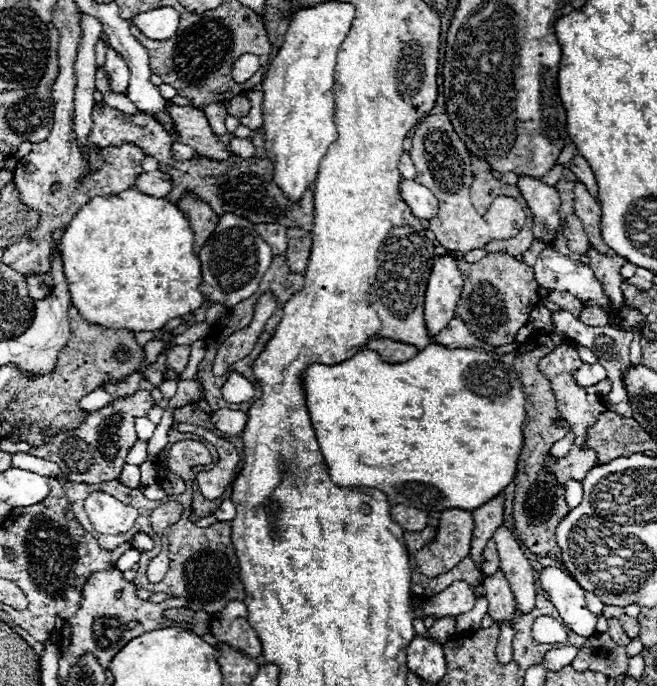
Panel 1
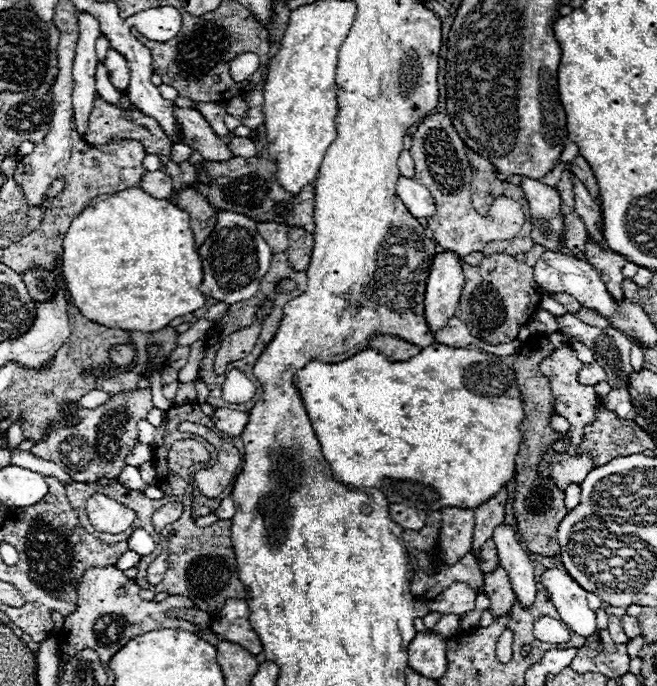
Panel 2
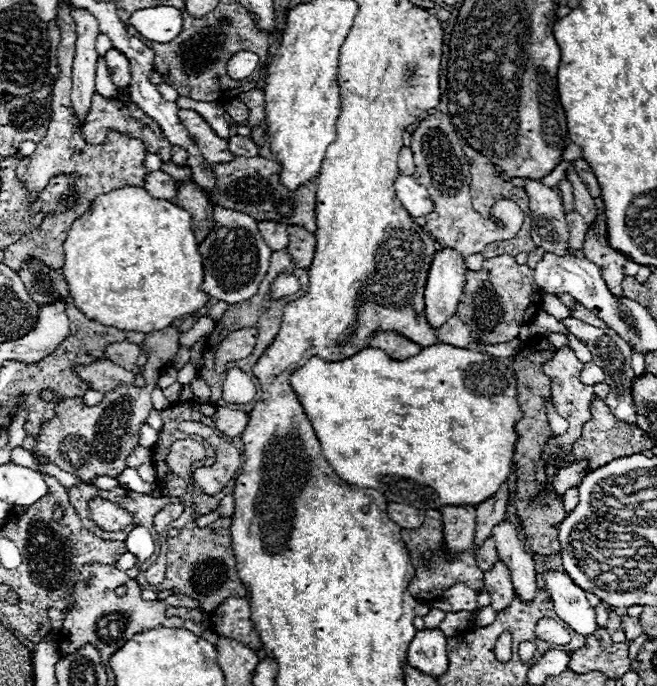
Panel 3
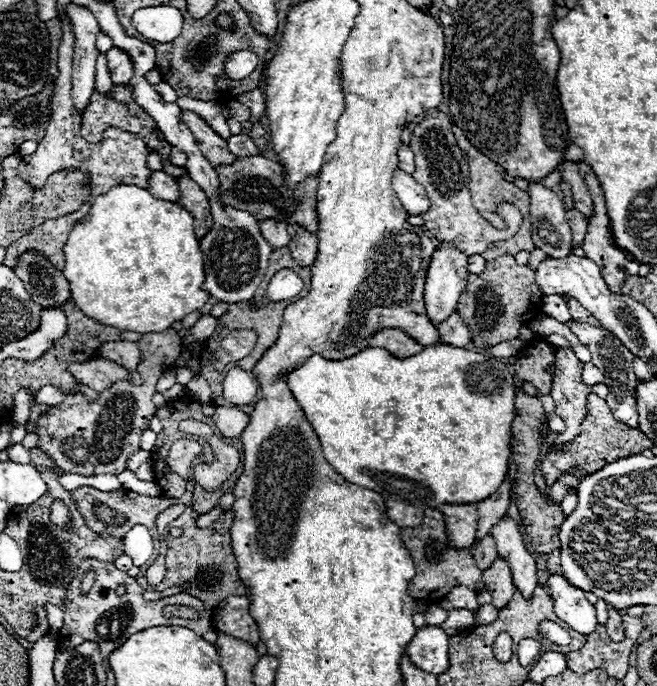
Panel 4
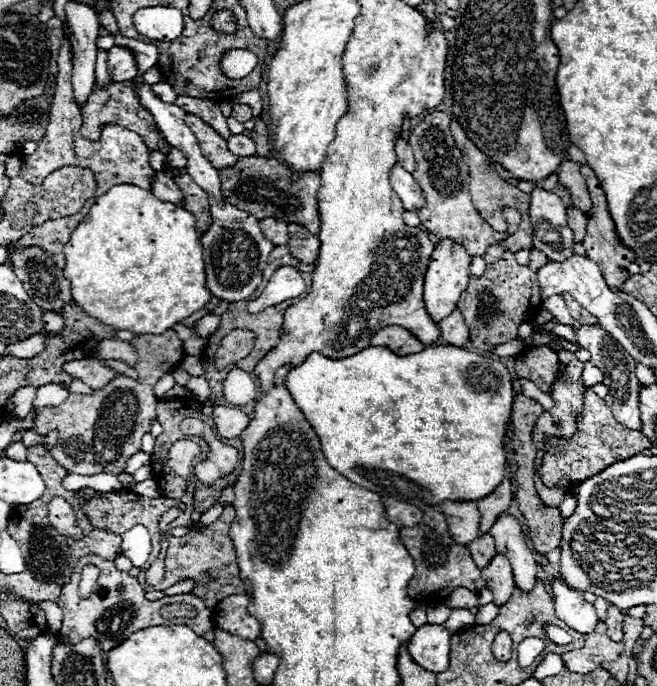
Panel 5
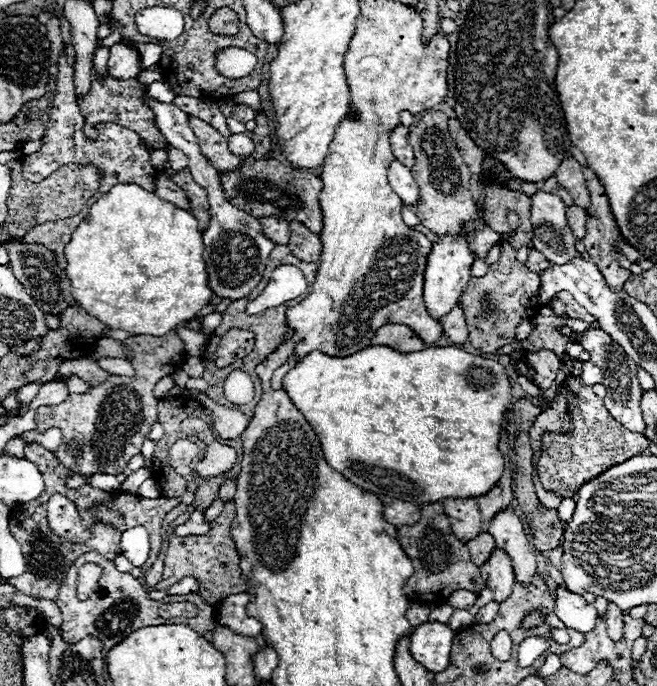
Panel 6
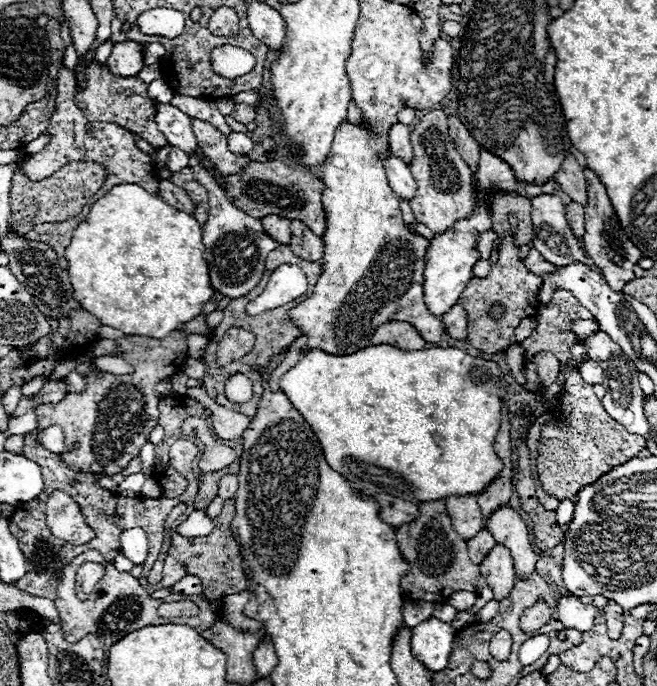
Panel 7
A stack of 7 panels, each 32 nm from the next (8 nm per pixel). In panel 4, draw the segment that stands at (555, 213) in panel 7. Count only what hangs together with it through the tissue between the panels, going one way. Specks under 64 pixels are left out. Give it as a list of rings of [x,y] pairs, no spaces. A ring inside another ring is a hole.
[[[538,182],[530,184],[528,194],[530,194],[530,220],[532,220],[534,246],[544,250],[544,254],[554,256],[554,258],[570,256],[572,254],[572,230],[566,222],[566,208],[564,208],[562,198]]]

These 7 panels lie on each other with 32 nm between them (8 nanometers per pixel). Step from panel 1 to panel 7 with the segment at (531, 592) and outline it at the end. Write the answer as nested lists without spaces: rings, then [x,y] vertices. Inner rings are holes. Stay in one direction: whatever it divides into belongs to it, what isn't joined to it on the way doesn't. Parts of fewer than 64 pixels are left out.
[[[510,504],[494,510],[488,518],[486,528],[492,532],[496,542],[510,548],[518,580],[530,576],[530,572],[536,570],[536,552],[532,548],[528,524]]]

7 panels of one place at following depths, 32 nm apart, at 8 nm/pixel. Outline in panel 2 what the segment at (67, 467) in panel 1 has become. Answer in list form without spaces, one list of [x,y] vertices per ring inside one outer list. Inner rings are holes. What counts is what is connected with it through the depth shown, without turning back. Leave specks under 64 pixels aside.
[[[138,388],[130,392],[118,392],[110,396],[102,406],[90,410],[80,404],[72,404],[72,412],[78,416],[78,424],[64,426],[54,424],[48,428],[42,442],[34,444],[34,456],[58,464],[76,482],[96,482],[98,478],[118,478],[126,466],[126,456],[138,442],[138,422],[152,410],[150,388]],[[82,438],[86,444],[82,444]]]

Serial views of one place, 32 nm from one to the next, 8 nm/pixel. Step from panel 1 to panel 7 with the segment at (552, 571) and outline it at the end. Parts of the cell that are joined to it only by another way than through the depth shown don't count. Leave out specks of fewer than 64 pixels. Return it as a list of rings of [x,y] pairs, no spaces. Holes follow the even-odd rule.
[[[562,596],[558,600],[558,616],[564,622],[566,628],[576,628],[580,632],[586,632],[594,626],[594,618],[598,608],[592,604],[582,604],[576,596]]]

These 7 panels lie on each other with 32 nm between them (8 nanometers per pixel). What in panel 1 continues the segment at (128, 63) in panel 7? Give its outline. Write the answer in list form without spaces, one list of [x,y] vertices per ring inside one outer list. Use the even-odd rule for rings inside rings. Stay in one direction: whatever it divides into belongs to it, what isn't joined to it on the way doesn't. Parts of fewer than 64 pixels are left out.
[[[108,48],[106,52],[106,74],[108,74],[108,80],[110,80],[110,86],[114,92],[118,94],[124,94],[126,88],[128,88],[128,82],[130,82],[130,70],[128,70],[128,64],[126,60],[112,48]]]

